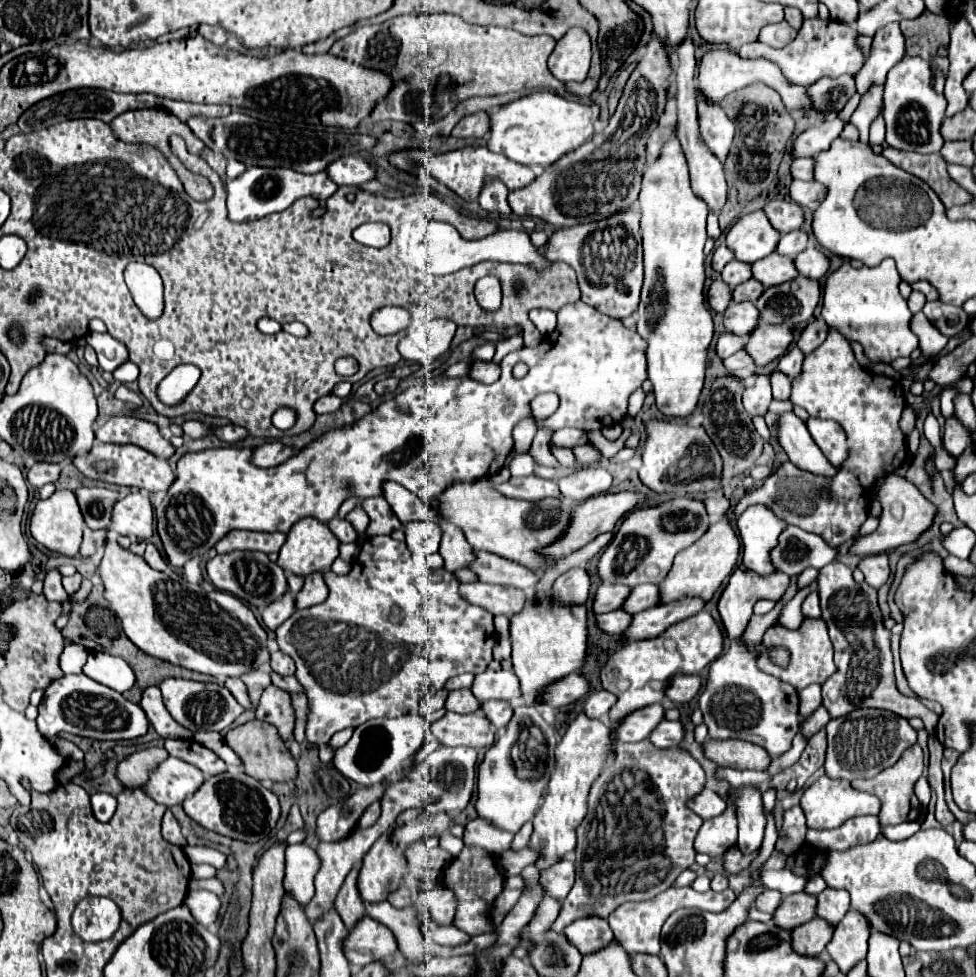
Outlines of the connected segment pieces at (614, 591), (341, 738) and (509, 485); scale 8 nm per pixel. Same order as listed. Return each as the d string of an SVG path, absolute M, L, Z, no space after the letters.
M601 585L593 599L593 613L609 613L619 609L629 591L631 589L625 585Z
M346 728L340 732L337 732L329 741L328 745L337 749L343 746L350 739L354 728Z
M529 475L525 479L511 477L507 483L497 485L497 491L501 491L505 497L525 499L525 501L541 501L547 497L559 497L561 495L561 491L555 483L551 483L547 479L537 479L533 475Z

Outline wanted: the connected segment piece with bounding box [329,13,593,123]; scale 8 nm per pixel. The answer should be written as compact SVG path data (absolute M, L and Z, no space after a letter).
M433 13L433 15L399 15L381 25L363 25L355 29L351 35L339 39L331 47L331 55L347 59L351 63L359 63L367 69L389 73L393 87L391 91L375 105L371 111L371 121L425 121L425 119L439 119L449 113L459 101L475 97L475 95L501 95L511 91L533 91L533 87L545 87L559 93L565 99L591 105L589 97L579 97L565 89L565 83L557 81L547 69L547 57L555 47L555 39L549 35L535 35L527 37L519 31L505 29L505 27L481 27L463 21L459 15L453 13Z

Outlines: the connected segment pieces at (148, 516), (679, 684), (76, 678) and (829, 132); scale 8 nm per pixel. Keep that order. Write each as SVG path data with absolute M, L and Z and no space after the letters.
M131 493L113 507L113 529L119 535L149 541L153 535L153 505L143 493Z
M677 675L671 679L665 697L671 699L673 703L689 703L701 687L701 679L697 675Z
M79 673L79 675L63 675L47 685L43 693L43 701L39 705L37 727L41 735L47 739L59 733L73 733L99 741L105 739L119 741L119 739L135 739L145 735L149 721L139 705L127 701L121 693Z
M833 119L833 121L825 121L825 123L819 123L817 127L813 127L813 129L803 131L793 141L791 157L797 159L797 157L815 157L815 155L819 155L821 151L825 151L831 145L833 139L839 137L843 125L845 125L843 121Z

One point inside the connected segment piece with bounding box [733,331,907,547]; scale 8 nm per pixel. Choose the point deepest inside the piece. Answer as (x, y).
(832, 385)

